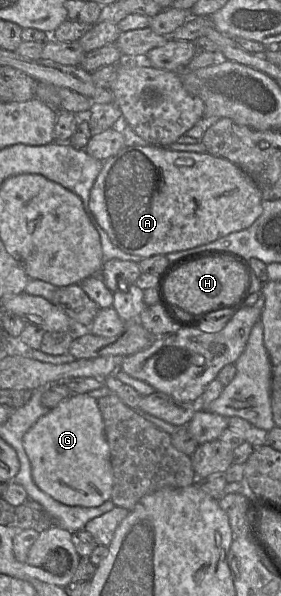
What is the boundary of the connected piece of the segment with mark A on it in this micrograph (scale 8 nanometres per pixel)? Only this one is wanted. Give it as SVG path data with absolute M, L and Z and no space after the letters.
M124 146L115 155L104 160L102 170L98 174L90 191L89 207L96 217L99 225L106 231L114 245L124 252L147 258L153 255L178 252L208 244L230 233L237 232L250 227L262 214L262 193L255 181L237 165L231 161L216 157L208 152L194 153L173 151L168 147L147 146Z

